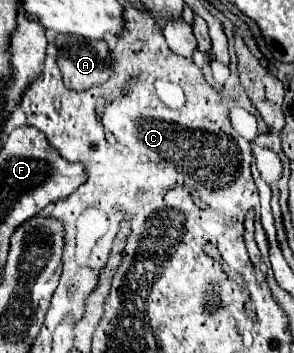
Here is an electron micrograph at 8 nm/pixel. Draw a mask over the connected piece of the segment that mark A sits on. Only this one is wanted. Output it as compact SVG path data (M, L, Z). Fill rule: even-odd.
M57 34L57 64L63 82L71 90L87 90L109 80L111 54L103 40L87 40L75 34Z

